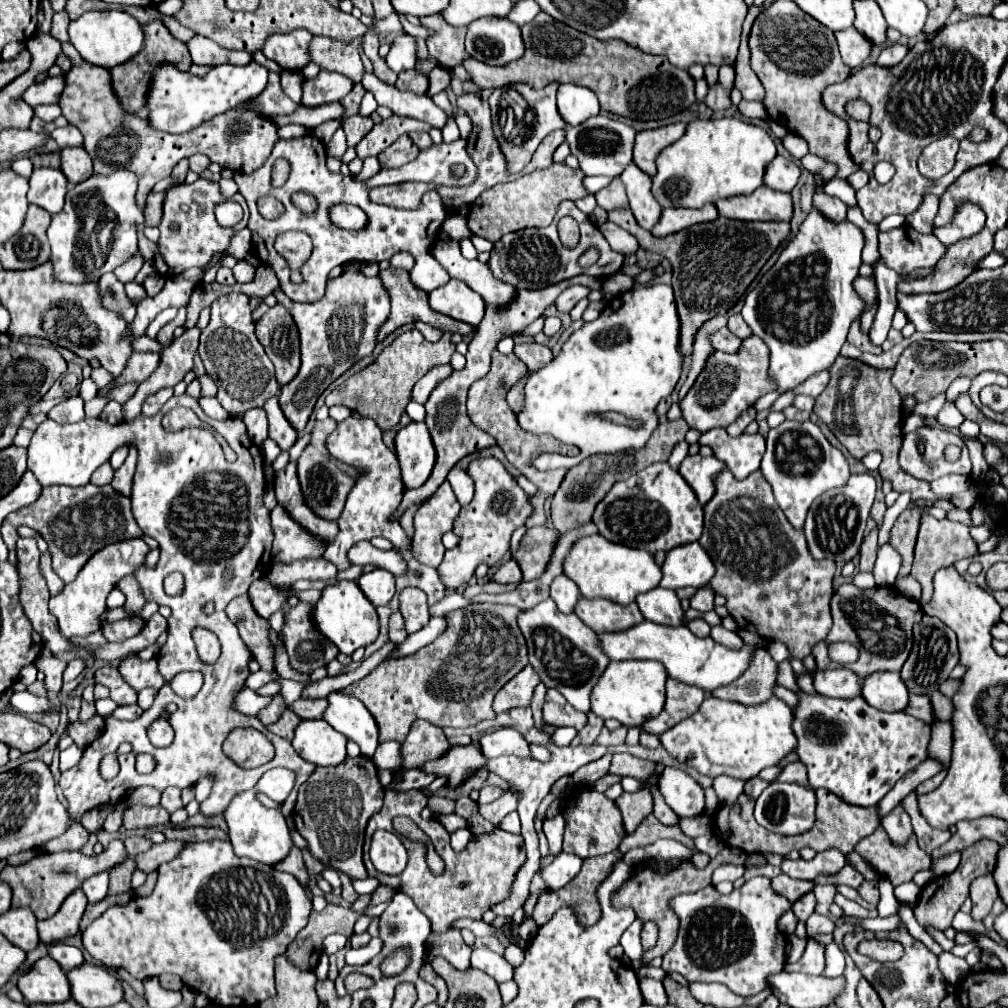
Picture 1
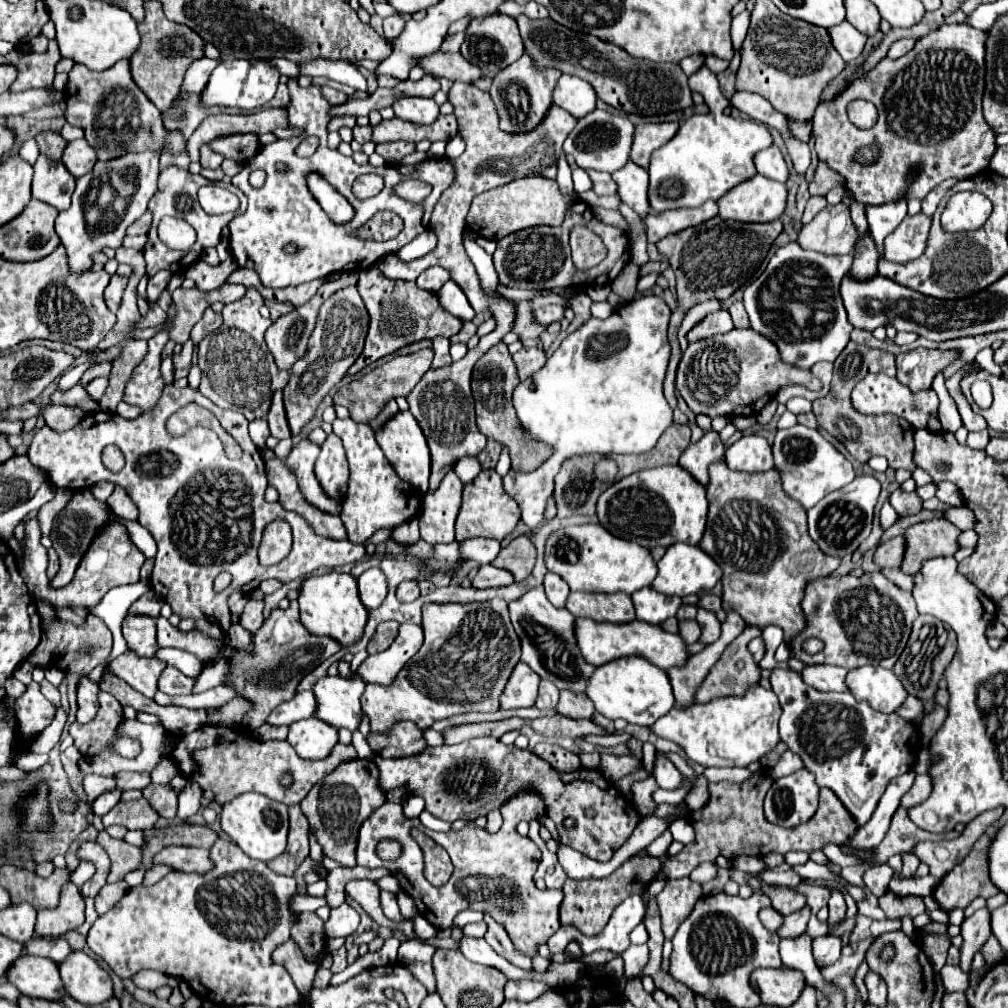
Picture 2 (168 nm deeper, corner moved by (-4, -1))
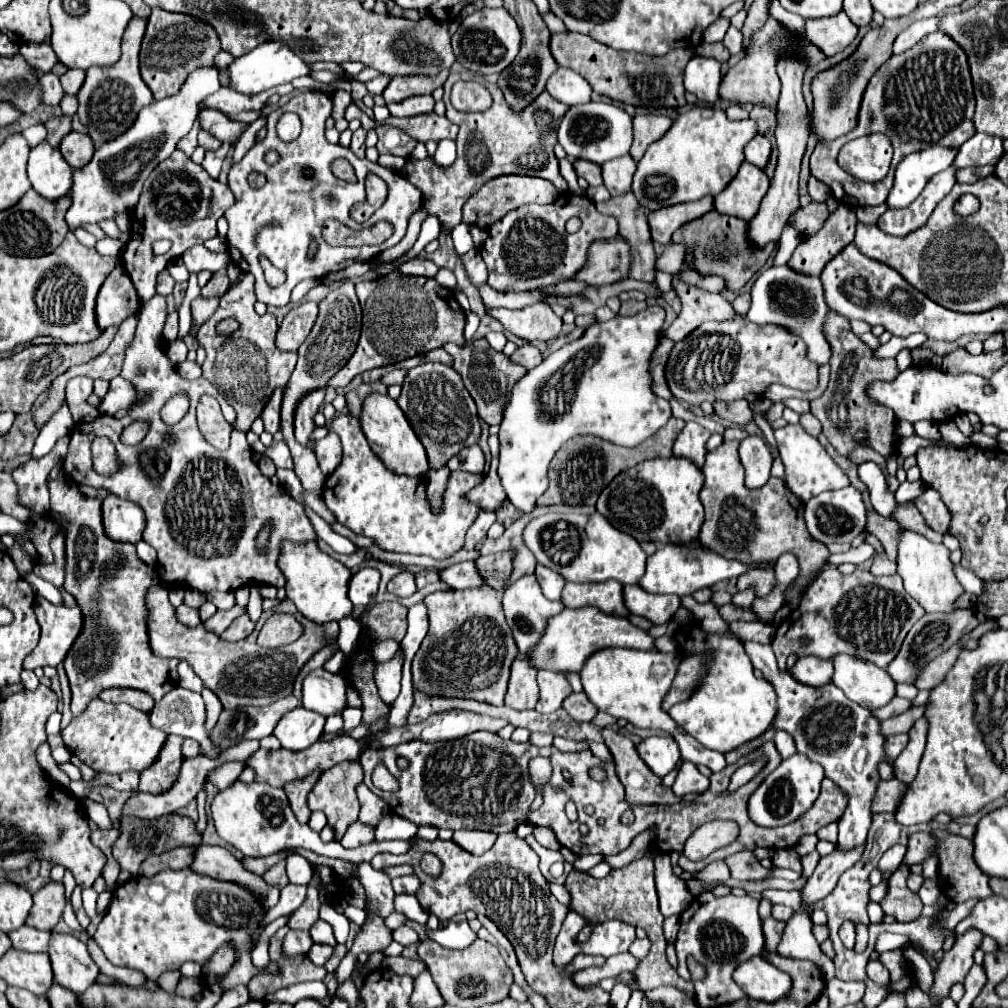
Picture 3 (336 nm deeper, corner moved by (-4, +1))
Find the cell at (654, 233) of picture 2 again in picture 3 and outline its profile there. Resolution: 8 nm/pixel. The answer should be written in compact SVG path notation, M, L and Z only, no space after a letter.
M706 195L698 201L692 203L678 203L678 205L670 205L658 211L652 211L648 215L648 225L650 225L650 233L652 233L652 241L668 245L672 233L682 227L684 223L698 219L700 215L708 213L710 209L714 209L714 199L712 195Z

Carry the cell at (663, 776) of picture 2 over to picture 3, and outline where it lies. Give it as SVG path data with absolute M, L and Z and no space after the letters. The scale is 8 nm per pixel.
M670 735L648 737L636 749L638 749L638 755L642 757L642 761L652 771L656 771L656 775L660 775L660 777L670 773L676 767L676 763L680 761L680 749Z

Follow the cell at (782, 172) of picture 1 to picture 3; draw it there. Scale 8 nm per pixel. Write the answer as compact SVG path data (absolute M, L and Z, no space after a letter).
M756 135L746 147L744 147L744 155L746 155L746 161L750 161L752 165L764 169L766 163L768 163L768 157L770 157L770 141L762 135Z

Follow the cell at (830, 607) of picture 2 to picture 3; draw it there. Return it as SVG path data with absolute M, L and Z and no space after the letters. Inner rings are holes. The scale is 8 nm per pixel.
M826 567L802 597L800 607L776 629L772 649L780 669L786 669L790 653L798 653L800 657L816 655L820 659L832 659L832 655L846 653L868 659L884 669L898 655L906 633L922 615L924 609L908 597L900 575L876 577L870 571L860 569L842 575L834 567ZM804 639L808 639L806 645Z

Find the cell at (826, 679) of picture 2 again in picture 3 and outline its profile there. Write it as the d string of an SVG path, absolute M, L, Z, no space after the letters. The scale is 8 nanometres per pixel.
M800 657L796 661L796 665L790 669L790 675L804 683L804 685L812 685L812 687L820 687L824 683L830 683L832 679L832 661L824 661L820 657Z

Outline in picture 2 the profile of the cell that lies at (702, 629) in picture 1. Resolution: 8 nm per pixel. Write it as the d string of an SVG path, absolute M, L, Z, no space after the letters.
M680 621L680 635L684 637L684 641L696 643L702 635L698 621Z

